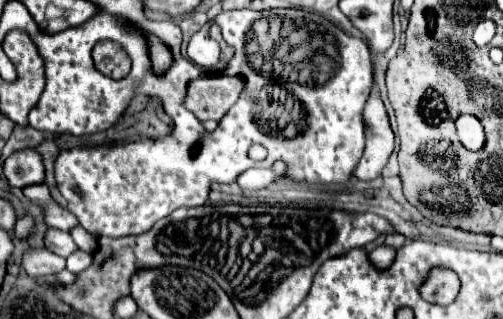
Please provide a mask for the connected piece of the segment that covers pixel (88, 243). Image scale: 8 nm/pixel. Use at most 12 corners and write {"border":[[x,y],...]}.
{"border":[[81,226],[71,232],[75,244],[89,254],[97,248],[97,238]]}

